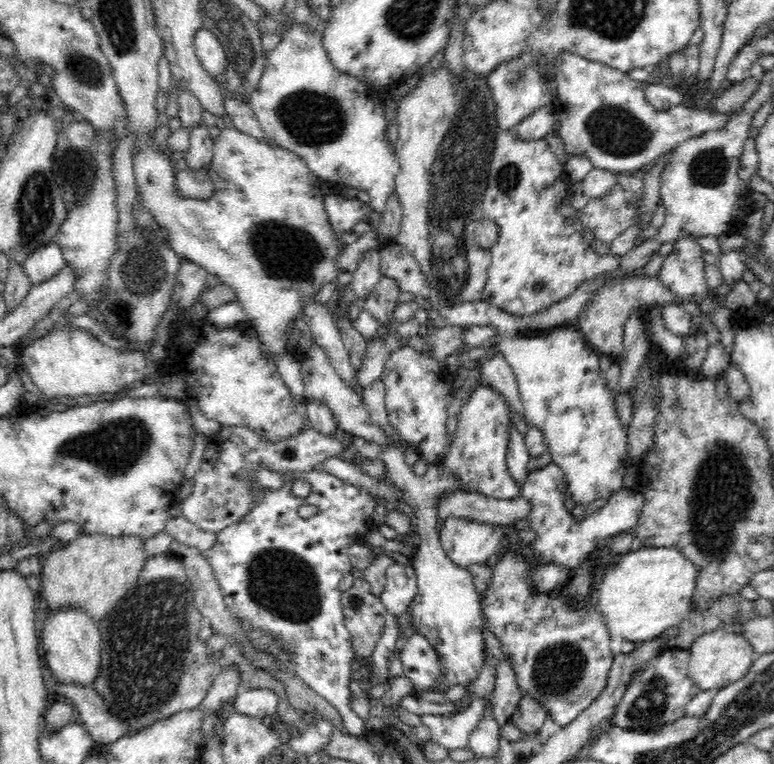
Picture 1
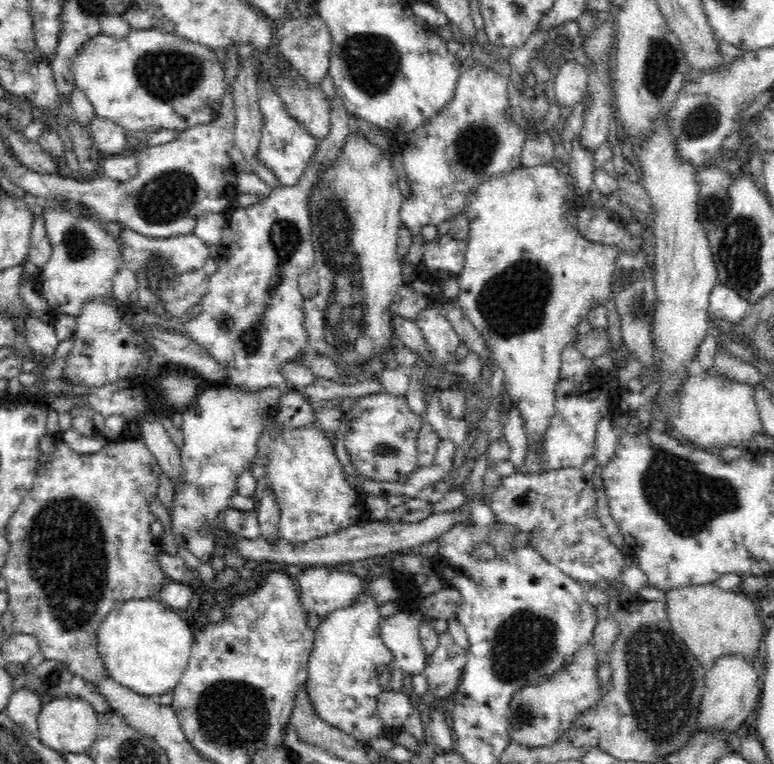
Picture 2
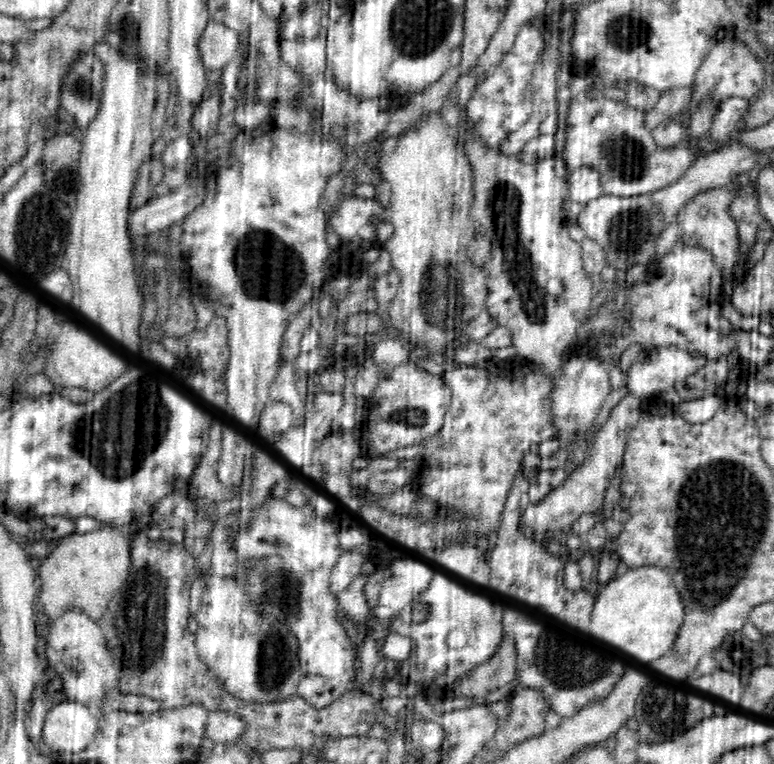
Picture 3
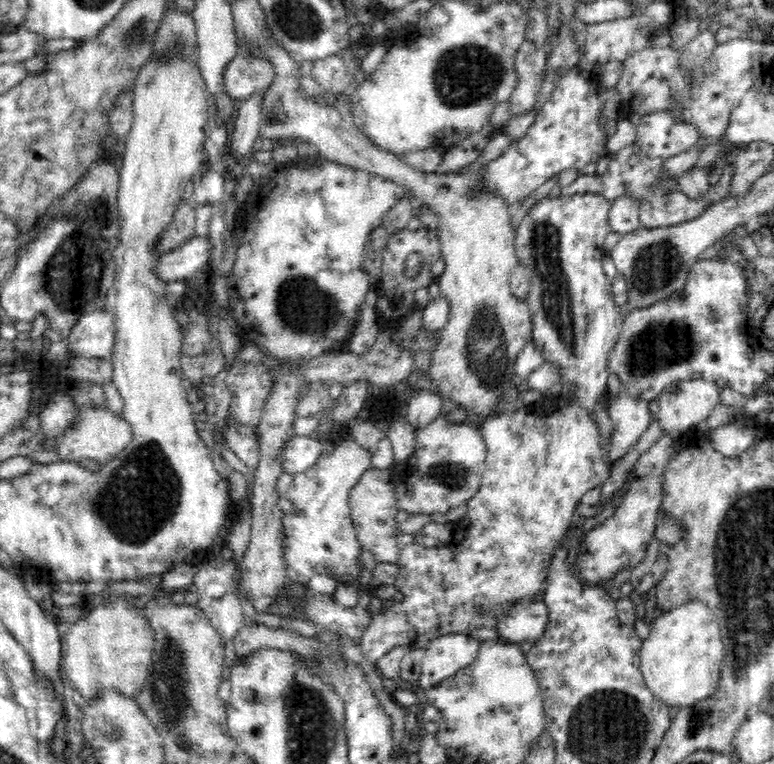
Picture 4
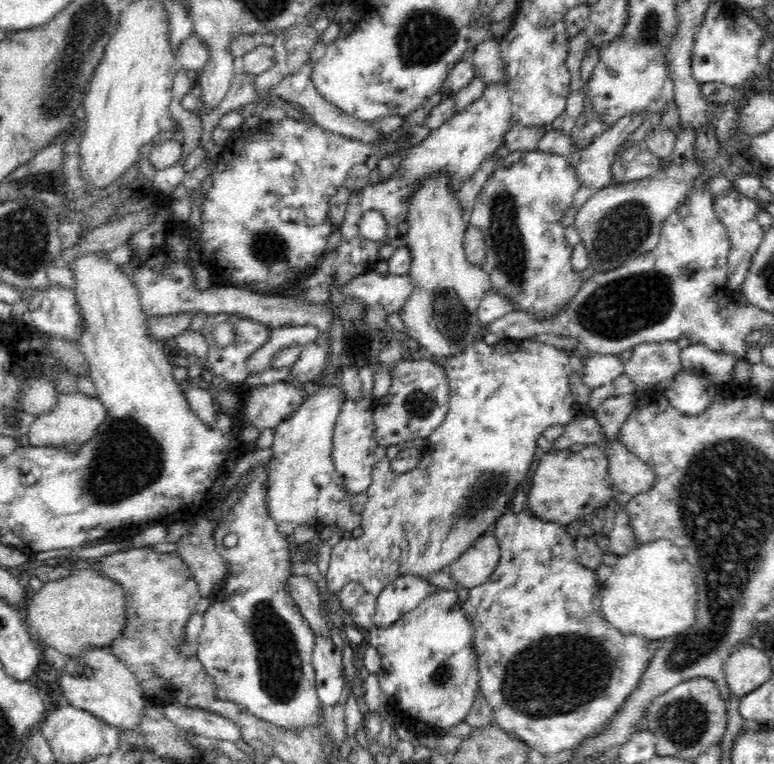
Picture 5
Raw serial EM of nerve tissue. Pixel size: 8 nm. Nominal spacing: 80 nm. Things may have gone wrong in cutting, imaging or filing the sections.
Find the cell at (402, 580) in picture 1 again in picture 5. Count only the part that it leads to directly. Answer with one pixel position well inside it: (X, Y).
(397, 600)

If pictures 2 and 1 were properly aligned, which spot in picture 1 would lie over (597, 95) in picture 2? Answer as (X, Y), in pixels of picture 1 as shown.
(180, 56)

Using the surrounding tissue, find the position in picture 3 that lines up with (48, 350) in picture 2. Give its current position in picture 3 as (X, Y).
(740, 311)

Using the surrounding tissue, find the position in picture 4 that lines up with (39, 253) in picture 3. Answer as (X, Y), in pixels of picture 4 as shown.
(79, 287)

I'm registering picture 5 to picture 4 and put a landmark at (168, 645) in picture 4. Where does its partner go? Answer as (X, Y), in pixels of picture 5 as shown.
(140, 591)

